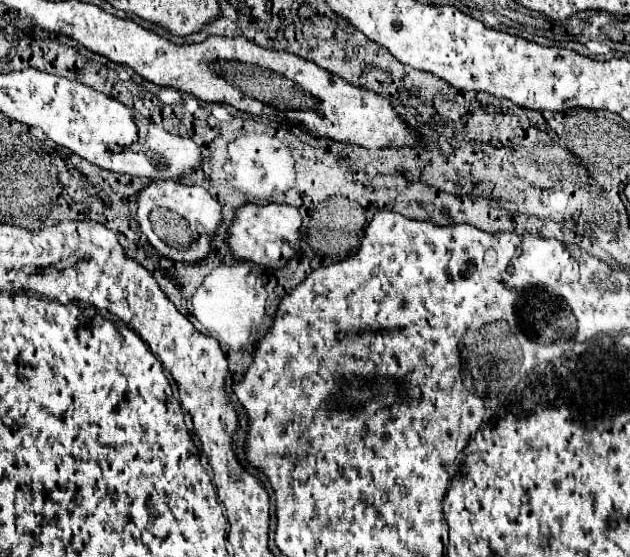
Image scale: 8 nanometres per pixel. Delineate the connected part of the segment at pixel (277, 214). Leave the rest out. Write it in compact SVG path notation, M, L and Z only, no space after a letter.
M244 204L230 226L228 246L232 254L240 260L254 262L264 268L282 268L286 262L300 252L302 242L302 218L294 206L284 204Z

